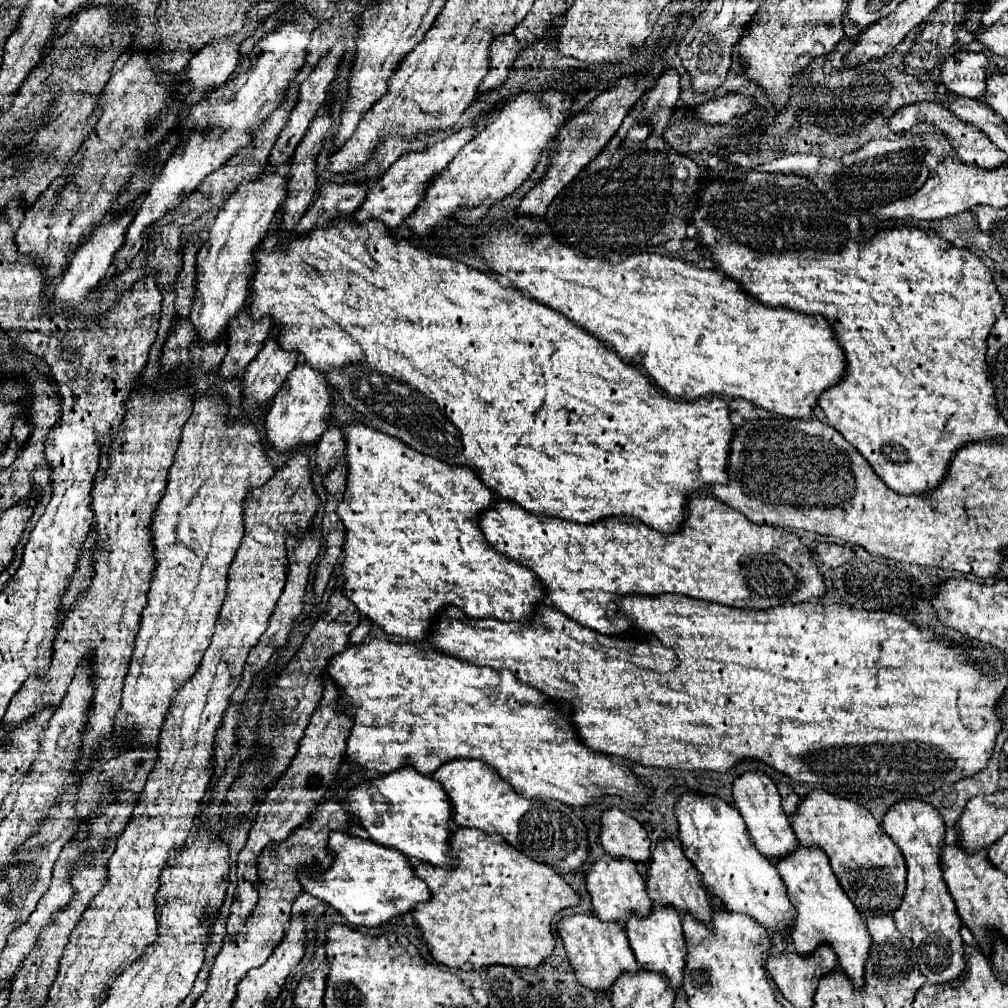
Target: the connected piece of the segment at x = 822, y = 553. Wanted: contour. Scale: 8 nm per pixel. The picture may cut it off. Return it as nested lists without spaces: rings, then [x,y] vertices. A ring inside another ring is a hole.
[[[821,542],[811,550],[825,566],[839,566],[843,562],[847,562],[853,556],[853,548],[851,546],[843,546],[843,544],[829,544],[829,542]]]

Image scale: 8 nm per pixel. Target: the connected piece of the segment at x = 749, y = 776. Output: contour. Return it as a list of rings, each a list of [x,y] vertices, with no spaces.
[[[751,770],[735,778],[733,782],[733,804],[741,812],[749,834],[753,838],[753,844],[759,848],[759,852],[771,860],[777,860],[777,856],[785,856],[797,848],[797,836],[793,834],[789,826],[789,818],[781,808],[781,796],[777,792],[775,782],[761,770]]]

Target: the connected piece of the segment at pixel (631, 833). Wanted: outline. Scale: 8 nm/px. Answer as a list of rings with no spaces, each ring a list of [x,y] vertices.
[[[617,806],[601,814],[601,846],[611,856],[625,856],[629,860],[649,860],[651,840],[647,830]]]

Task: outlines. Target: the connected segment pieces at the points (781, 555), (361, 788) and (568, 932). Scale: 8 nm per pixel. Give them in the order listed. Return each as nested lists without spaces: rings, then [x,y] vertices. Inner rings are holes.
[[[709,496],[689,498],[687,514],[689,516],[683,520],[677,532],[661,534],[651,526],[645,526],[641,520],[629,516],[609,516],[593,524],[575,524],[551,516],[535,516],[519,504],[513,504],[511,500],[497,500],[493,508],[487,508],[479,516],[479,526],[487,542],[497,552],[519,562],[539,576],[539,582],[547,592],[545,598],[557,610],[571,616],[583,626],[595,628],[597,632],[629,632],[631,626],[627,618],[619,616],[615,606],[615,596],[619,594],[675,592],[751,610],[763,610],[781,604],[799,604],[807,602],[809,598],[823,596],[825,584],[821,574],[817,572],[815,558],[793,530],[751,524],[751,520],[747,520],[743,514]]]
[[[403,766],[395,772],[367,780],[347,792],[347,810],[359,818],[359,824],[367,830],[369,838],[377,844],[395,848],[405,856],[419,858],[421,862],[453,868],[455,858],[447,848],[451,802],[441,784],[431,776],[421,776],[413,766]]]
[[[571,914],[565,920],[559,920],[557,934],[565,944],[571,966],[575,968],[577,980],[591,990],[607,990],[613,986],[617,976],[625,970],[637,970],[639,964],[633,956],[633,950],[627,942],[627,934],[619,922],[601,922],[593,914]]]

